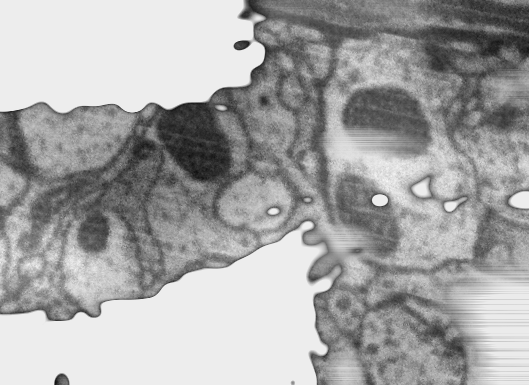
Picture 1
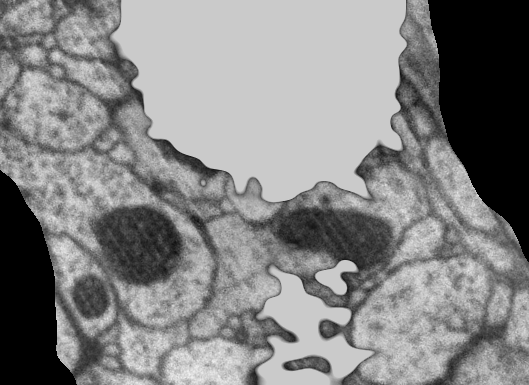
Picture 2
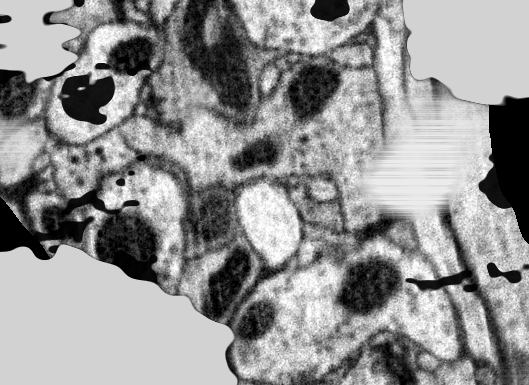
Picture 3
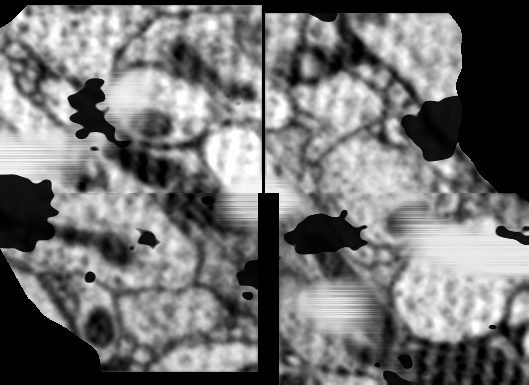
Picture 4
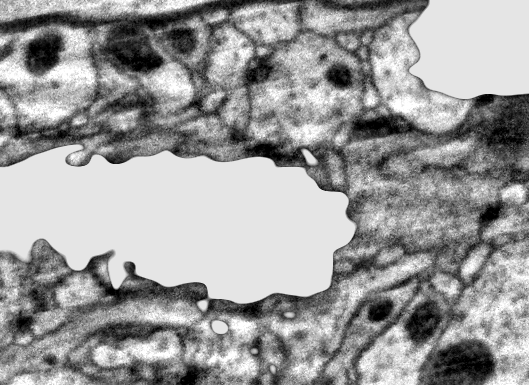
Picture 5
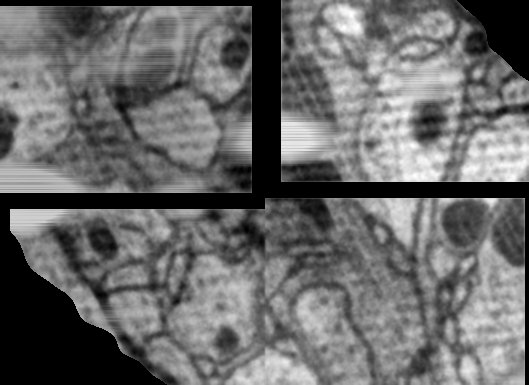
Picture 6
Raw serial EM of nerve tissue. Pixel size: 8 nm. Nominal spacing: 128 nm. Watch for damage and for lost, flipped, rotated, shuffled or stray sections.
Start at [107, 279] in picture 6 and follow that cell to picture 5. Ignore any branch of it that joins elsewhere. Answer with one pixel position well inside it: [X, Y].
[227, 67]

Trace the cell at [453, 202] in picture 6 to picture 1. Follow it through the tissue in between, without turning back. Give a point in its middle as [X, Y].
[100, 268]

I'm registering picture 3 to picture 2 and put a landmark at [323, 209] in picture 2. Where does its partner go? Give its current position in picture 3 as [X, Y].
[297, 142]

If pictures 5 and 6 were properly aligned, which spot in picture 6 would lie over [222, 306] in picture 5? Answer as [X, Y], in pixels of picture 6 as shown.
[340, 77]

